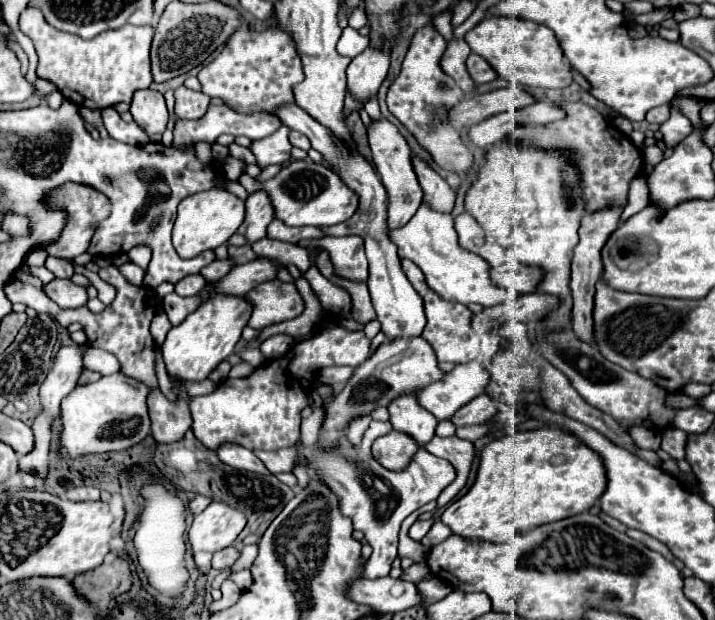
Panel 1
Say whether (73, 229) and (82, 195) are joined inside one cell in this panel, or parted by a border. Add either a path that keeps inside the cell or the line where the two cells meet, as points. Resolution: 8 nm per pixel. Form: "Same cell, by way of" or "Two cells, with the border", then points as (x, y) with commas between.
Same cell, by way of (76, 220)

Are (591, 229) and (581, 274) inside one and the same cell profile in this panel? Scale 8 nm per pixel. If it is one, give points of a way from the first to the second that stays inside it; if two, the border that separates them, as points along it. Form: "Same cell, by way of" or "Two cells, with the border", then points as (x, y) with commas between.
Same cell, by way of (585, 249)

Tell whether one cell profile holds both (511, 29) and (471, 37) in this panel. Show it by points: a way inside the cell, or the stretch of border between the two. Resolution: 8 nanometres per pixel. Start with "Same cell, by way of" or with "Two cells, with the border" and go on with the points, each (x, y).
Same cell, by way of (494, 44)

